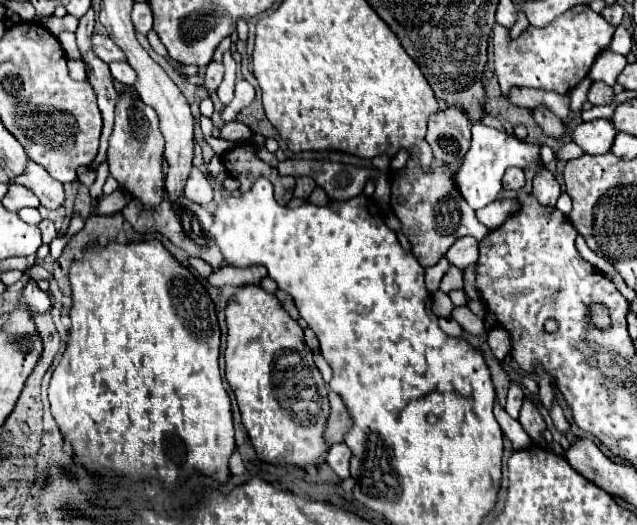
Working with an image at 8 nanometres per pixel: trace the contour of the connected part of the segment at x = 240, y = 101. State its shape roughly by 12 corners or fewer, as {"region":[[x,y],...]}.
{"region":[[238,81],[232,103],[222,112],[227,123],[252,103],[256,91],[248,81]]}

